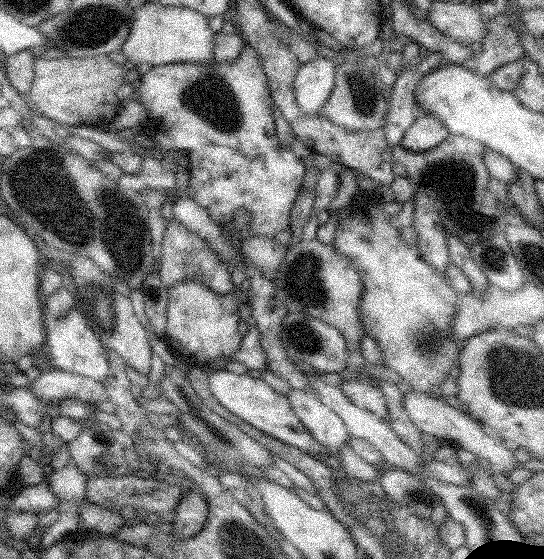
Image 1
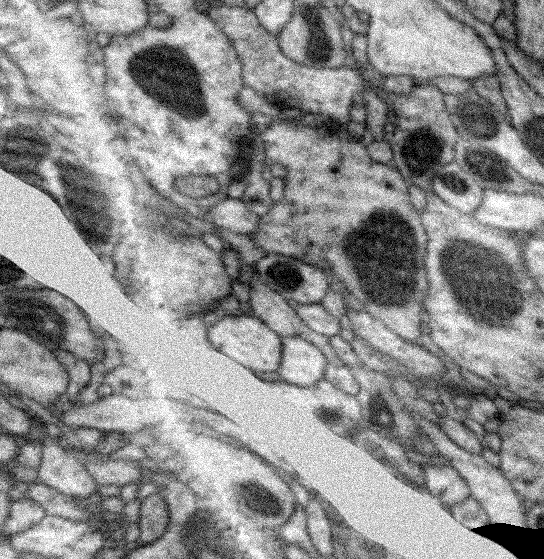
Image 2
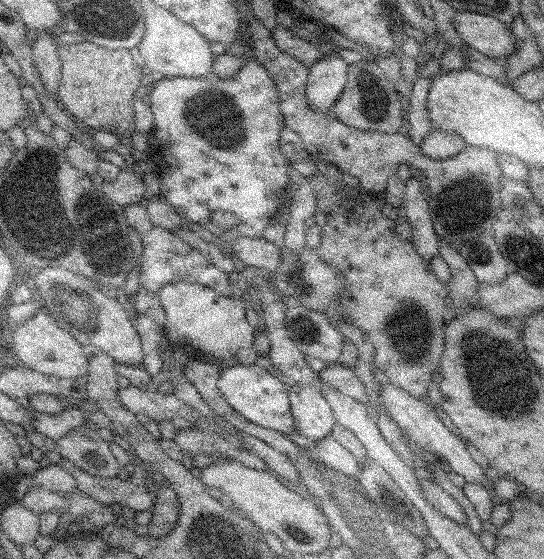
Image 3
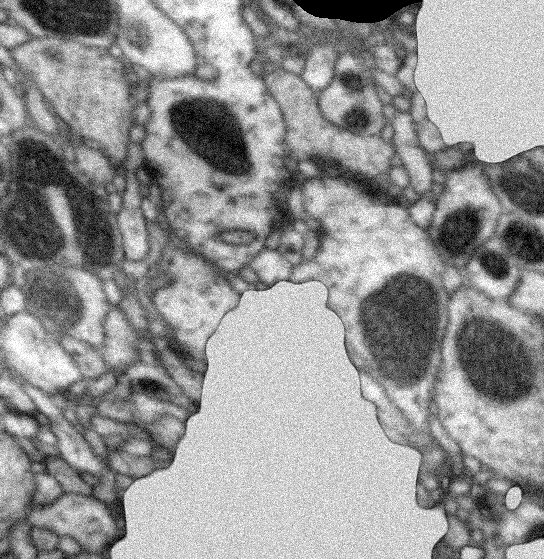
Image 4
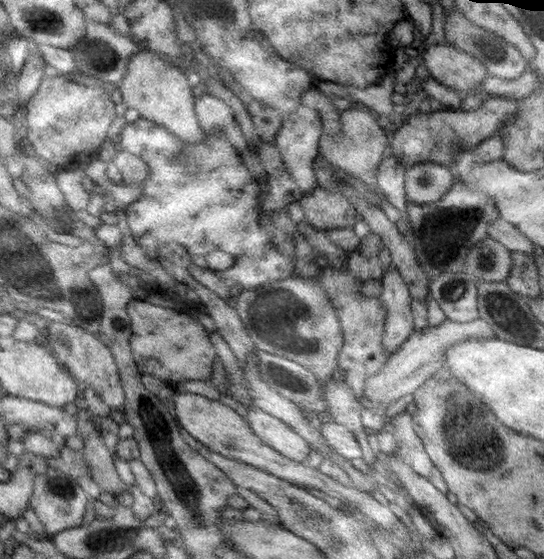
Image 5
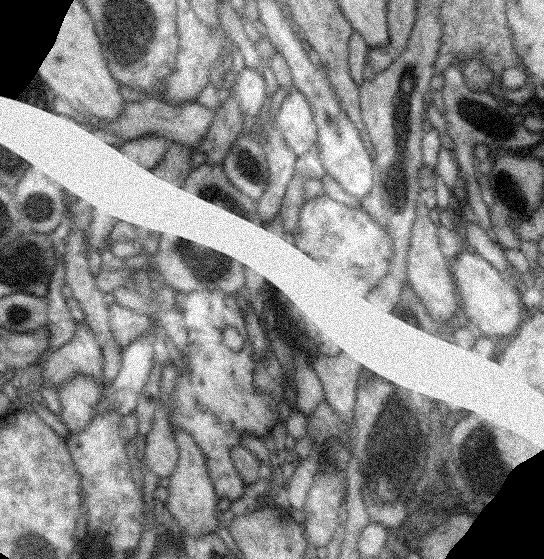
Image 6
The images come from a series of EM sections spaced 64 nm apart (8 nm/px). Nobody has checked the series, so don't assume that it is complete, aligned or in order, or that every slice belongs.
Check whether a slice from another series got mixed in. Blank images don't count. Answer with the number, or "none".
none

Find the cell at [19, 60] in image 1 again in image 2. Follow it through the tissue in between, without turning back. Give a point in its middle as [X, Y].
[16, 89]

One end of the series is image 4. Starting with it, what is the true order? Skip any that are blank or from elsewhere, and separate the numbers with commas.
4, 2, 3, 1, 5, 6

